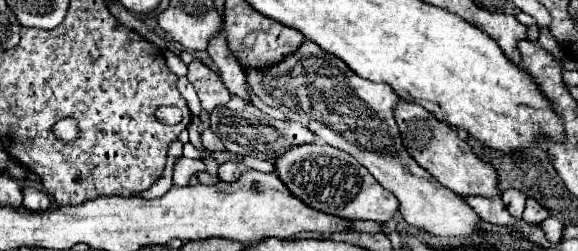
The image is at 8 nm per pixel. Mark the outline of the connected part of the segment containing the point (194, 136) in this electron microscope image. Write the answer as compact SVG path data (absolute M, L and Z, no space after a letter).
M198 117L192 118L192 121L187 127L189 132L189 141L200 151L201 159L204 158L204 147L201 142L201 134L199 131L200 119Z

